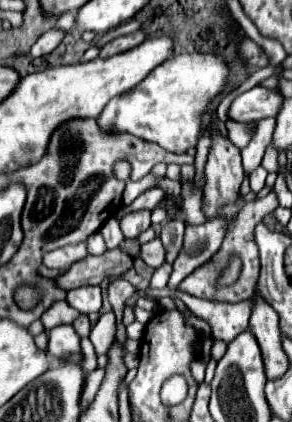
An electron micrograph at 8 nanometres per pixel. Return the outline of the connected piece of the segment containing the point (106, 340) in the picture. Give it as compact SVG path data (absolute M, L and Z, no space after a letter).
M105 312L99 322L93 326L91 330L91 342L95 346L95 352L97 356L99 354L105 354L111 344L113 344L113 338L115 338L115 330L117 330L117 320L115 320L115 314L113 312Z

